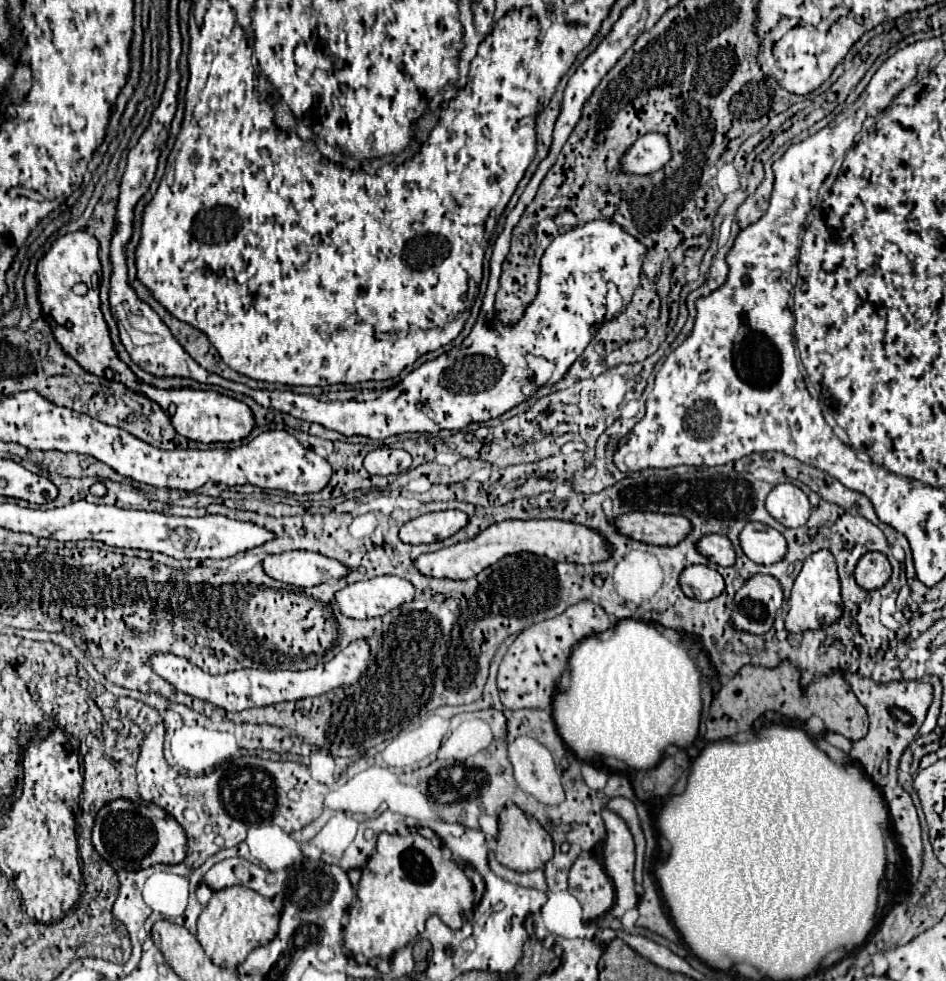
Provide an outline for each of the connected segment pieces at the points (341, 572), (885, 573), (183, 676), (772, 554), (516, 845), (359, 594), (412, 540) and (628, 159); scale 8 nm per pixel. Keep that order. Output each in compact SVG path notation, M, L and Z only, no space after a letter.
M283 552L279 556L265 556L263 568L271 578L301 588L311 588L331 578L339 580L349 574L347 566L339 560L317 552Z
M867 552L855 568L855 580L865 590L877 590L891 578L891 564L885 554Z
M163 652L163 654L153 654L149 664L163 680L167 680L177 690L189 696L209 700L209 702L221 702L229 692L229 688L223 690L223 682L225 682L223 678L203 672L187 658Z
M749 522L739 534L739 540L743 552L757 564L771 566L781 562L787 554L787 542L783 534L761 522Z
M515 804L503 808L503 812L499 814L499 836L497 836L497 848L495 848L495 856L503 866L515 872L531 872L531 870L543 868L551 858L551 854L553 854L551 836L543 830L543 826L535 818L527 816Z
M377 576L345 586L335 598L345 616L363 620L385 616L389 610L415 600L415 586L399 576Z
M441 510L423 514L403 524L399 538L405 544L431 544L457 534L467 526L467 514L461 510Z
M649 133L643 138L639 138L629 152L623 156L621 160L621 169L628 174L647 175L662 169L671 158L671 150L669 150L669 142L663 134Z

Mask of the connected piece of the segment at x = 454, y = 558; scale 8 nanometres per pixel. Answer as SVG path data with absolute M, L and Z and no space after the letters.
M505 520L489 526L479 536L467 542L459 542L449 548L441 548L431 554L423 554L415 560L415 566L421 574L433 578L451 578L451 580L467 580L479 574L483 568L495 564L499 558L517 552L531 552L539 556L547 556L555 562L577 562L577 564L593 564L603 562L611 556L611 544L603 534L593 528L565 522L565 520Z

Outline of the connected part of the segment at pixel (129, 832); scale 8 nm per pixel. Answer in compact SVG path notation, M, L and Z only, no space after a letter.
M115 800L103 806L93 824L91 842L115 870L143 870L153 864L181 864L187 854L187 836L175 818L149 802Z

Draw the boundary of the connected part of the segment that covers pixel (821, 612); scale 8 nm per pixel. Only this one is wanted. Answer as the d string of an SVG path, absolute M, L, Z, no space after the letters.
M819 550L805 560L799 576L795 578L789 598L789 614L785 618L785 628L789 632L819 630L823 626L831 626L833 622L837 622L841 614L843 614L843 602L841 602L841 586L839 586L835 558L829 550Z

